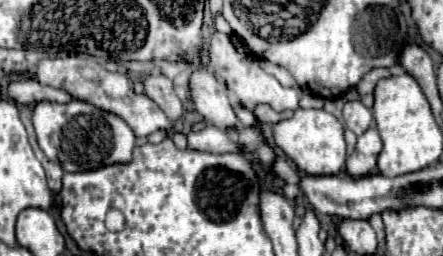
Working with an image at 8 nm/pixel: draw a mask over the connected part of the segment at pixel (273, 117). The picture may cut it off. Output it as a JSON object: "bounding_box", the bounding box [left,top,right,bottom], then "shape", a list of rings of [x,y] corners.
{"bounding_box":[254,104,292,124],"shape":[[[260,104],[260,106],[254,108],[254,114],[256,114],[256,118],[258,118],[262,124],[278,124],[280,120],[290,118],[290,116],[292,116],[292,110],[282,110],[282,112],[278,114],[274,108],[270,108],[270,106],[266,106],[266,104]]]}

